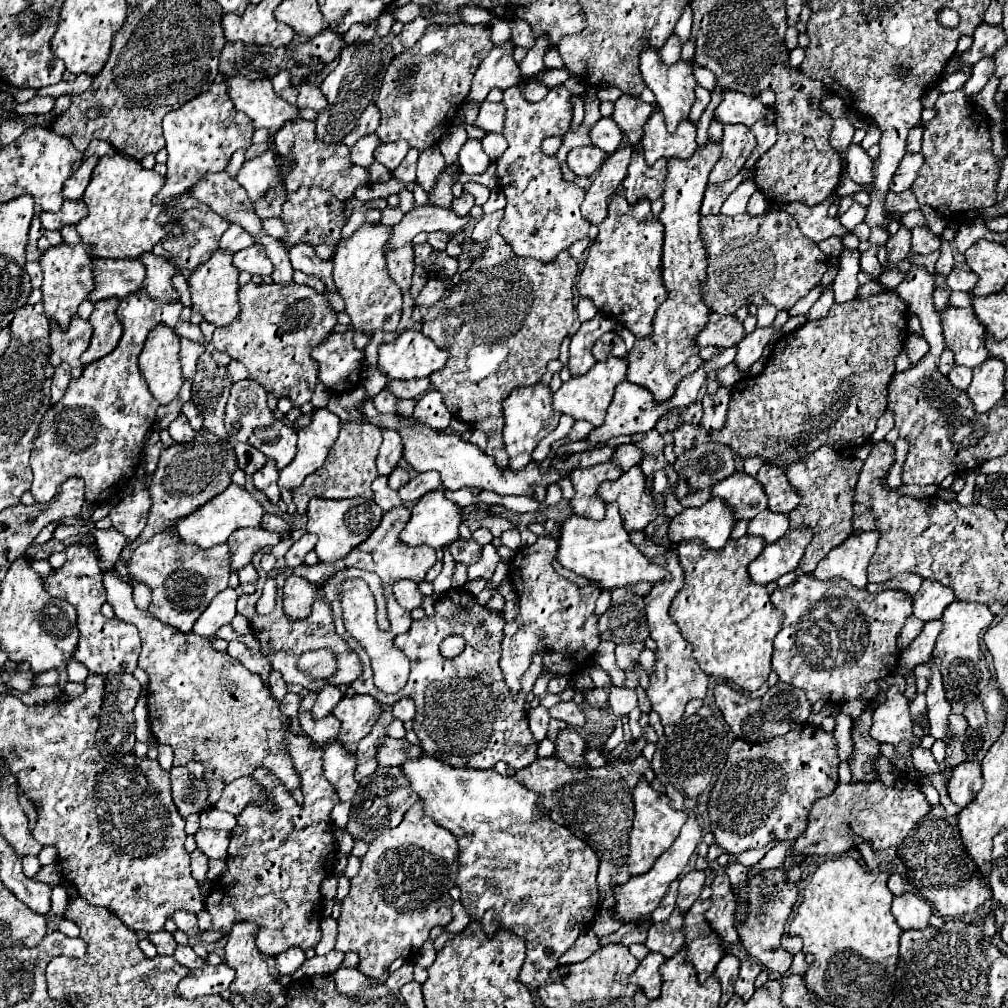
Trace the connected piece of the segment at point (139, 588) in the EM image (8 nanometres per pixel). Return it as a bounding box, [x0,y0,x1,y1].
[132,581,150,609]

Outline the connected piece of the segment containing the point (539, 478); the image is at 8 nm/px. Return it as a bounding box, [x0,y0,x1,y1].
[400,419,568,497]

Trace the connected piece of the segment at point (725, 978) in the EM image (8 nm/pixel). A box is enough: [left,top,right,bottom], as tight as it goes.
[714,953,740,1007]

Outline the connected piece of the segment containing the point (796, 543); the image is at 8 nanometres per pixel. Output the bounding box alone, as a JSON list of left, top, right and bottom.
[748,527,810,585]

